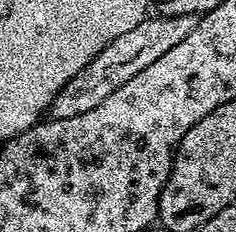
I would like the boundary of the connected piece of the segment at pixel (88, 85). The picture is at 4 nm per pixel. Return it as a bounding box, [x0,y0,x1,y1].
[47,16,165,120]

